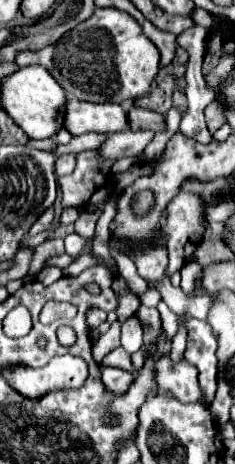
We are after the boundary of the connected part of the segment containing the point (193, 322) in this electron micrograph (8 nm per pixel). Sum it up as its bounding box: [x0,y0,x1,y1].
[180,318,218,406]

